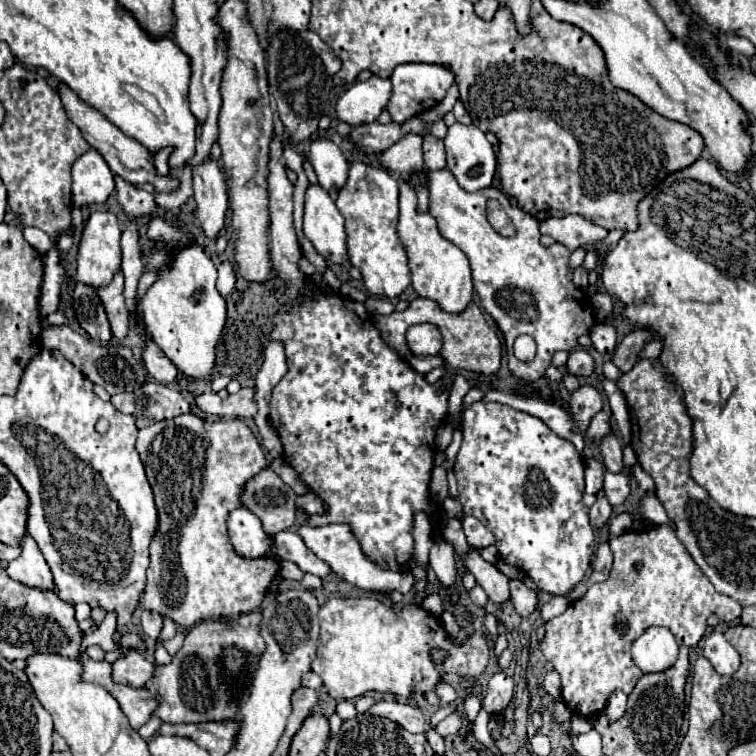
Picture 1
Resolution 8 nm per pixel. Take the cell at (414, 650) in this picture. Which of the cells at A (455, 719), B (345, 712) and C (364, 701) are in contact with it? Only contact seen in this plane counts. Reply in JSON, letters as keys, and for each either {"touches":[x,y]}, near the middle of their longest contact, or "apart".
{"A":"apart","B":{"touches":[345,699]},"C":{"touches":[366,693]}}

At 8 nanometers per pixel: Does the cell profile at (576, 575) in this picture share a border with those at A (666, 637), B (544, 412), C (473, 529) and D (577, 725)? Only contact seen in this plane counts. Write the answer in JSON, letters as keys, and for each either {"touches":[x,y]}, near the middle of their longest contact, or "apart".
{"A":"apart","B":{"touches":[540,420]},"C":{"touches":[485,525]},"D":"apart"}

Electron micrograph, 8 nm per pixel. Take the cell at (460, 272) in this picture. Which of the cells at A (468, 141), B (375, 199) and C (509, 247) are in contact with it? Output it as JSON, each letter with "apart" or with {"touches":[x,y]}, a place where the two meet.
{"A":"apart","B":{"touches":[399,236]},"C":{"touches":[455,245]}}

